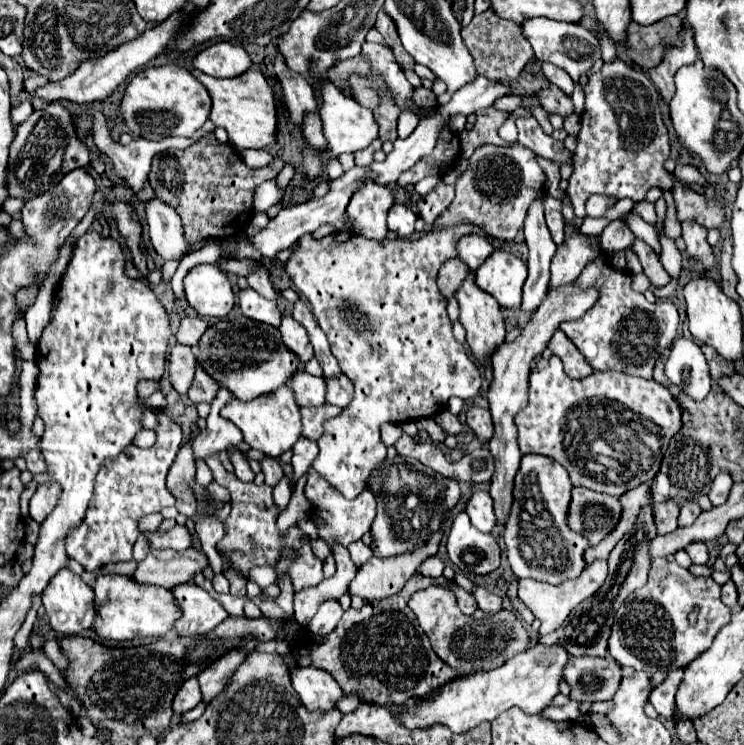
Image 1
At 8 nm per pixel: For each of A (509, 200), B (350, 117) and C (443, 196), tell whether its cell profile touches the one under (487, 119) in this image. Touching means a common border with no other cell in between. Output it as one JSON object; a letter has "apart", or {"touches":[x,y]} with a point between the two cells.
{"A":{"touches":[486,144]},"B":"apart","C":"apart"}

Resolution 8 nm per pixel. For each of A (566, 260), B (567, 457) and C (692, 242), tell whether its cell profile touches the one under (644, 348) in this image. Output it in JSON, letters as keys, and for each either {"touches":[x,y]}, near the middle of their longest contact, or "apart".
{"A":{"touches":[585,266]},"B":{"touches":[629,374]},"C":"apart"}

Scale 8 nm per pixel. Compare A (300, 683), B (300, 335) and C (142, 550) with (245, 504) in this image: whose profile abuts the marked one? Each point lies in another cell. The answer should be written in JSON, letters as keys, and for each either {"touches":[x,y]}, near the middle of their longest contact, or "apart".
{"A":"apart","B":"apart","C":"apart"}

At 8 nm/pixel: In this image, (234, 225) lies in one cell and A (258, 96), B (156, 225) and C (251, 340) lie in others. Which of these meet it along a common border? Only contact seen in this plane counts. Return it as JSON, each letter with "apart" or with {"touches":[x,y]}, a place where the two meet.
{"A":{"touches":[234,146]},"B":{"touches":[177,214]},"C":"apart"}

